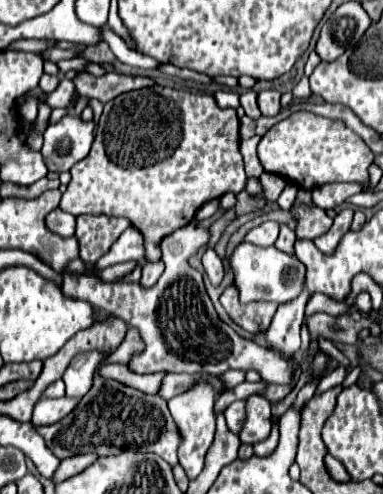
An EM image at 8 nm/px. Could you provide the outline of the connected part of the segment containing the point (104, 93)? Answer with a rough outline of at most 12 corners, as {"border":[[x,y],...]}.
{"border":[[78,72],[82,96],[102,104],[136,88],[150,86],[144,76],[106,72],[92,76]]}

